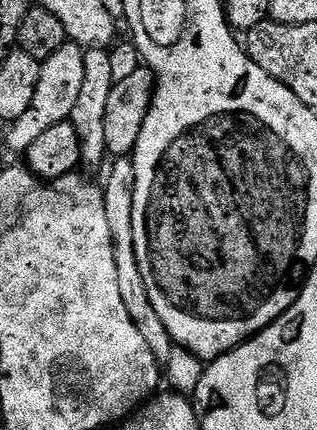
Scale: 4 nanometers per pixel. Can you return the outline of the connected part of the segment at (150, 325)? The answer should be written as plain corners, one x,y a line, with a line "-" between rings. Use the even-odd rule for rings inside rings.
119,157
113,161
111,171
106,183
103,183
104,208
106,210
107,225
111,228
112,245
115,249
115,265
118,270
119,293
122,294
123,305
131,315
136,329
143,336
151,353
155,354
157,361
165,365
175,348
173,339
167,333
166,326
155,312
151,299
147,294
147,285
144,284
143,275
138,267
135,257
134,231
131,225
131,209
134,207
135,169
132,158

